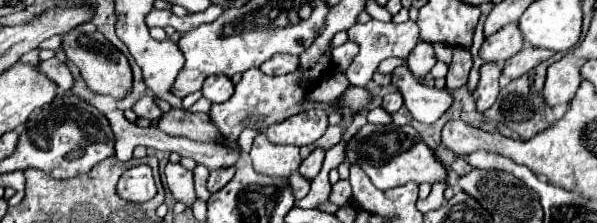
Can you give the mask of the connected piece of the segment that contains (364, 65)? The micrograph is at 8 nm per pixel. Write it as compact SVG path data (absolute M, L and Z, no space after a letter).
M370 20L368 24L356 24L356 26L352 26L348 30L348 38L358 44L360 52L358 52L356 60L352 62L352 66L344 74L346 74L346 78L348 78L350 84L366 86L372 80L372 76L374 76L374 72L376 72L376 68L378 68L378 64L382 60L392 58L392 56L408 58L408 54L412 52L412 48L420 40L420 30L418 30L418 26L412 20L401 24L392 24L392 22L384 24L384 22L378 22L378 20Z

